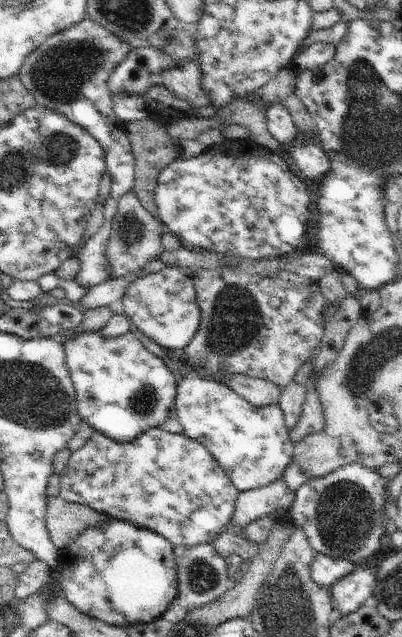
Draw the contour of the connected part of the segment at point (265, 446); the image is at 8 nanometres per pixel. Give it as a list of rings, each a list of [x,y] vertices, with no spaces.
[[[185,375],[177,385],[177,397],[174,403],[174,413],[183,426],[183,433],[200,442],[220,464],[220,468],[226,472],[230,482],[239,491],[254,488],[262,488],[266,484],[272,484],[278,480],[285,471],[285,467],[293,460],[293,448],[290,440],[289,429],[286,428],[284,412],[279,404],[254,408],[248,400],[242,398],[237,392],[223,383],[204,380],[198,376]]]

